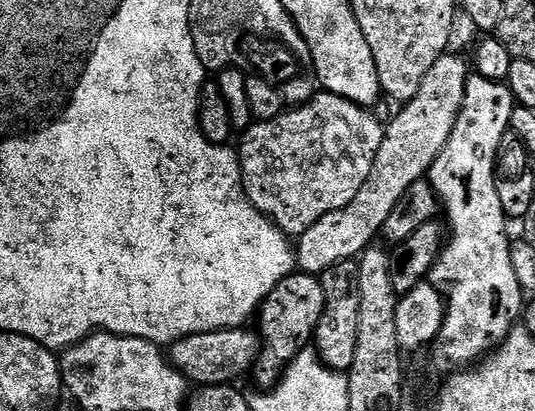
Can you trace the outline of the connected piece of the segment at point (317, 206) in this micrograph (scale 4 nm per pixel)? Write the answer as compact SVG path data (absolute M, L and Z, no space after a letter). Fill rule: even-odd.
M318 91L314 93L306 105L298 105L288 111L282 111L278 117L270 121L253 121L249 128L240 134L240 137L241 185L245 188L247 199L266 219L273 222L282 233L290 238L297 239L315 223L319 223L319 219L323 219L323 215L331 215L331 211L339 211L343 207L347 207L347 203L351 203L351 199L355 199L355 195L359 195L359 187L363 187L363 183L367 183L367 175L371 175L375 155L379 155L379 147L385 138L385 125L366 106L357 105L354 101L348 101L334 93Z

